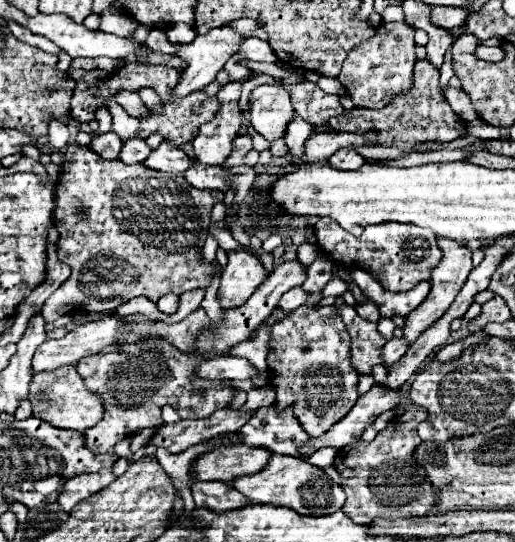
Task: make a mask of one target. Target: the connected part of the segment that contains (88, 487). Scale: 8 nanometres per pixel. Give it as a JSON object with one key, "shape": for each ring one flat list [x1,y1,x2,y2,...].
{"shape":[[101,468,99,472,95,474,79,474,71,480,65,482,65,488,63,492,59,494,59,500,57,504,63,508,63,510,71,510,75,504,79,504,81,500,89,498,91,494,107,488,117,476,113,474,111,468]]}

